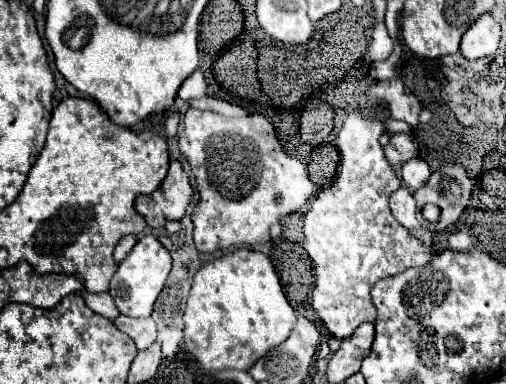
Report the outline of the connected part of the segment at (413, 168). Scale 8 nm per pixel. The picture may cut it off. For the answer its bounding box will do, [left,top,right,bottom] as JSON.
[403,159,431,189]

